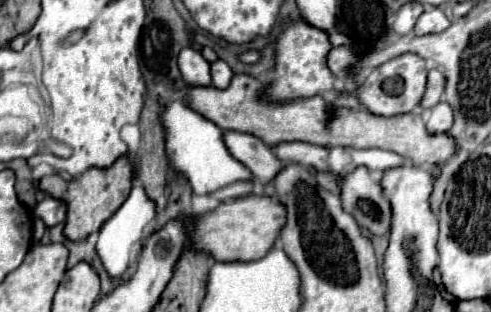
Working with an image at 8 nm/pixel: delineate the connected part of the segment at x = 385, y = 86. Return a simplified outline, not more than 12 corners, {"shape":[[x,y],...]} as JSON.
{"shape":[[404,53],[374,69],[358,101],[374,115],[410,113],[426,63]]}

